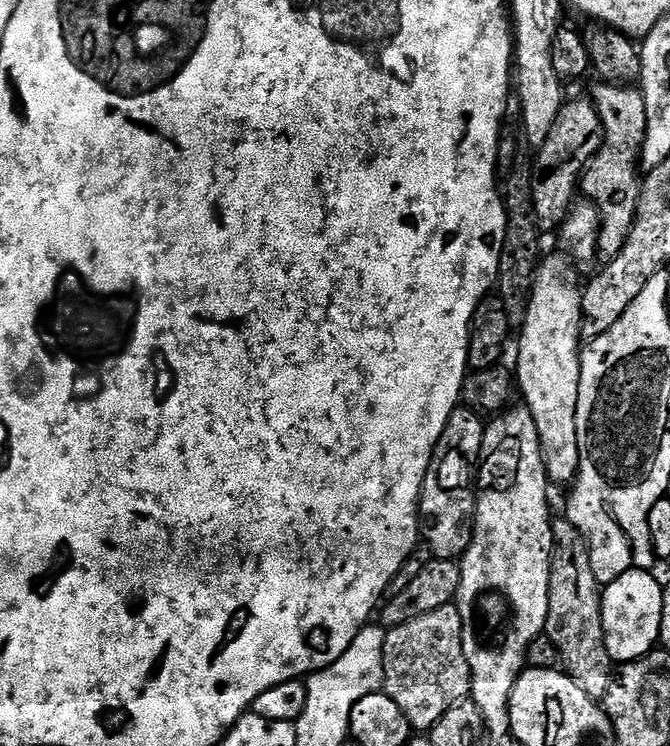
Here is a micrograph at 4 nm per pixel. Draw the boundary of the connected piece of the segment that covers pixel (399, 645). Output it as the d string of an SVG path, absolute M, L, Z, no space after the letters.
M455 603L442 606L438 610L430 610L430 614L418 614L418 618L410 618L410 622L402 622L402 626L387 629L384 638L384 687L382 691L390 698L394 698L394 702L398 702L398 710L406 714L409 724L416 730L430 730L438 722L438 718L442 718L442 714L450 710L450 706L471 697L472 675L470 666L466 662L466 650L462 650L462 614L457 610Z

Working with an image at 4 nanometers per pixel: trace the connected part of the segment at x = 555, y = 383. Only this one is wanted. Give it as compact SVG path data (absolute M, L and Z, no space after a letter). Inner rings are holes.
M545 255L536 269L536 285L532 291L532 301L522 325L524 333L520 336L520 349L516 352L514 379L519 395L524 395L523 403L532 411L534 426L538 426L540 449L544 455L544 465L548 479L553 485L571 485L580 470L580 451L578 450L578 386L580 385L580 354L582 337L582 288L576 285L576 272L573 261L567 255Z

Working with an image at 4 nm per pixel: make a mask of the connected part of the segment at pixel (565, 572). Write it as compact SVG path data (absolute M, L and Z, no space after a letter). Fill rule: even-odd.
M567 518L552 522L552 573L550 574L550 606L544 632L558 646L563 671L586 690L591 700L603 701L612 681L614 662L606 650L606 638L602 626L600 598L602 585L594 578L594 570L588 553L588 543L580 531Z

